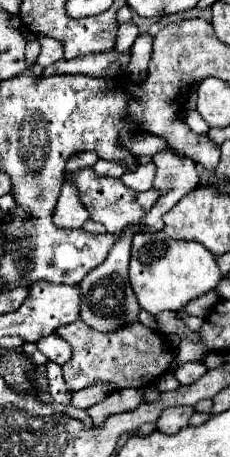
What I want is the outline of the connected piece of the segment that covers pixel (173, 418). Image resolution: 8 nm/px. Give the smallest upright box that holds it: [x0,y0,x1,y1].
[156,407,196,435]

